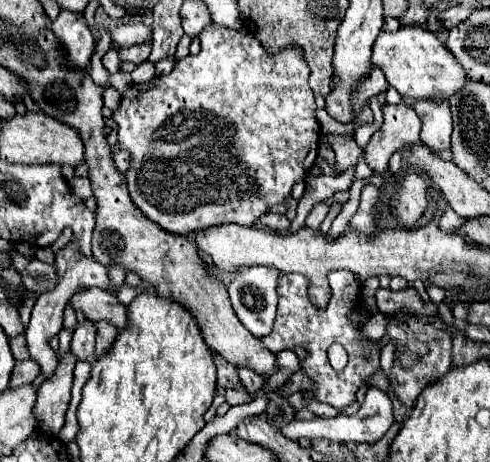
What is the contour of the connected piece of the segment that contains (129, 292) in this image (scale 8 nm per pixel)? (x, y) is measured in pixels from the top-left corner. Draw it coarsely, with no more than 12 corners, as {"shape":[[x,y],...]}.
{"shape":[[120,285],[116,295],[124,305],[128,305],[134,295],[142,293],[146,285],[128,287]]}

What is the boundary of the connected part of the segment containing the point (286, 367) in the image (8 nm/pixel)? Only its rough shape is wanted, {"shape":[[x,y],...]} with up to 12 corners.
{"shape":[[294,352],[277,355],[279,370],[264,385],[276,391],[300,369]]}

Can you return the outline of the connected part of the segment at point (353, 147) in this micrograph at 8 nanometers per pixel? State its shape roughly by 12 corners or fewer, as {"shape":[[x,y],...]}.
{"shape":[[322,133],[336,153],[334,169],[356,167],[362,155],[354,137]]}

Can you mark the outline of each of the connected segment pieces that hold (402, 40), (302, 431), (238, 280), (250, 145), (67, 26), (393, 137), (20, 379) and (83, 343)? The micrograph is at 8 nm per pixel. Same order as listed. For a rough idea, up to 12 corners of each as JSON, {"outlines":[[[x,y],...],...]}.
{"outlines":[[[382,31],[372,65],[406,99],[448,101],[468,75],[434,33]],[[368,387],[354,415],[286,423],[288,439],[376,443],[392,425],[392,401]],[[246,267],[228,285],[240,323],[272,331],[278,269]],[[208,25],[112,117],[134,205],[256,221],[318,157],[300,45]],[[62,9],[52,27],[66,61],[88,67],[94,37],[84,15]],[[410,101],[384,105],[384,123],[364,149],[374,173],[392,153],[420,143],[422,123]],[[16,361],[10,387],[22,387],[38,377],[38,363]],[[78,323],[72,337],[72,353],[94,361],[96,325]]]}

